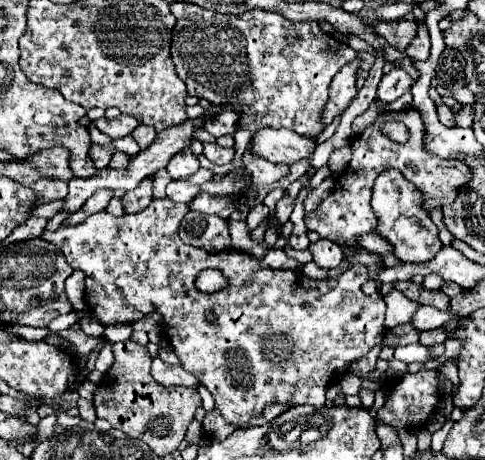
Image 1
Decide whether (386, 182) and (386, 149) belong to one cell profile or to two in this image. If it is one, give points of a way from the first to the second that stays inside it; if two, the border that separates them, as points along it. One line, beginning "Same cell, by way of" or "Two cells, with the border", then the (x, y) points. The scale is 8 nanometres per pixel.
Two cells, with the border (372, 206), (371, 193), (373, 183), (384, 170), (388, 168), (398, 169), (401, 174), (404, 174), (414, 184)

